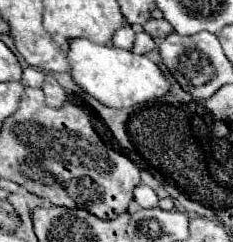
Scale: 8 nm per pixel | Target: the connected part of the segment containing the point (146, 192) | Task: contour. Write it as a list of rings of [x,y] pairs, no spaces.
[[[143,183],[135,187],[133,195],[135,195],[135,201],[137,201],[141,207],[145,207],[145,209],[149,209],[149,207],[155,207],[155,205],[159,203],[159,197],[157,197],[157,193],[155,193],[151,187],[143,185]]]

